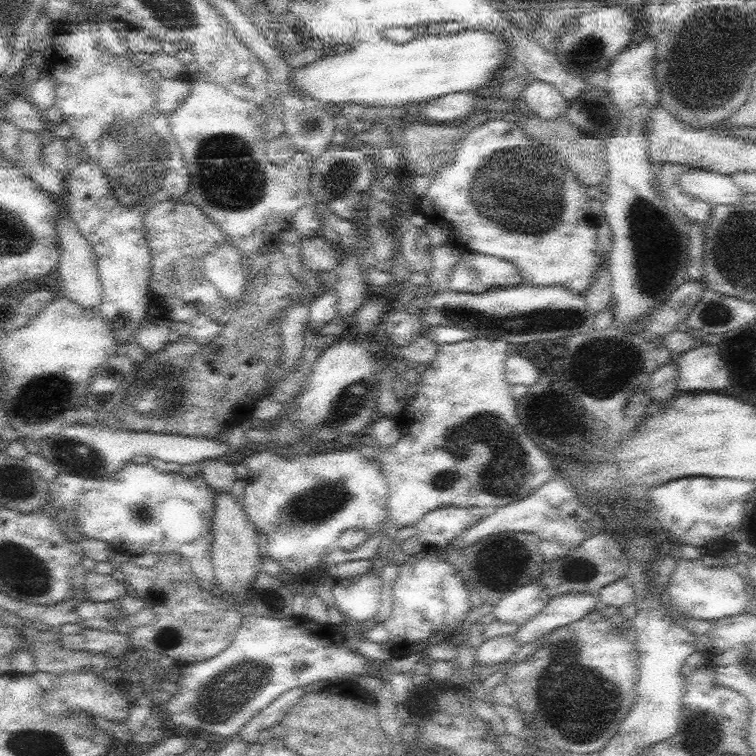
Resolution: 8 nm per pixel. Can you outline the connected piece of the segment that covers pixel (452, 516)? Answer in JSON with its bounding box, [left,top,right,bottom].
[417,506,485,550]

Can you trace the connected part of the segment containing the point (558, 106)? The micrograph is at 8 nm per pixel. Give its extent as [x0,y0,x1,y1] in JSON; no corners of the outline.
[523,80,567,120]

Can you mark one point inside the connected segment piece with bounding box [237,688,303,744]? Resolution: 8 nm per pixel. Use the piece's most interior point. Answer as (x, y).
(268, 717)

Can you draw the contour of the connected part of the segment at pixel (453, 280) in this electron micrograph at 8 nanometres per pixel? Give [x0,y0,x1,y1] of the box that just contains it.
[447,252,523,294]

